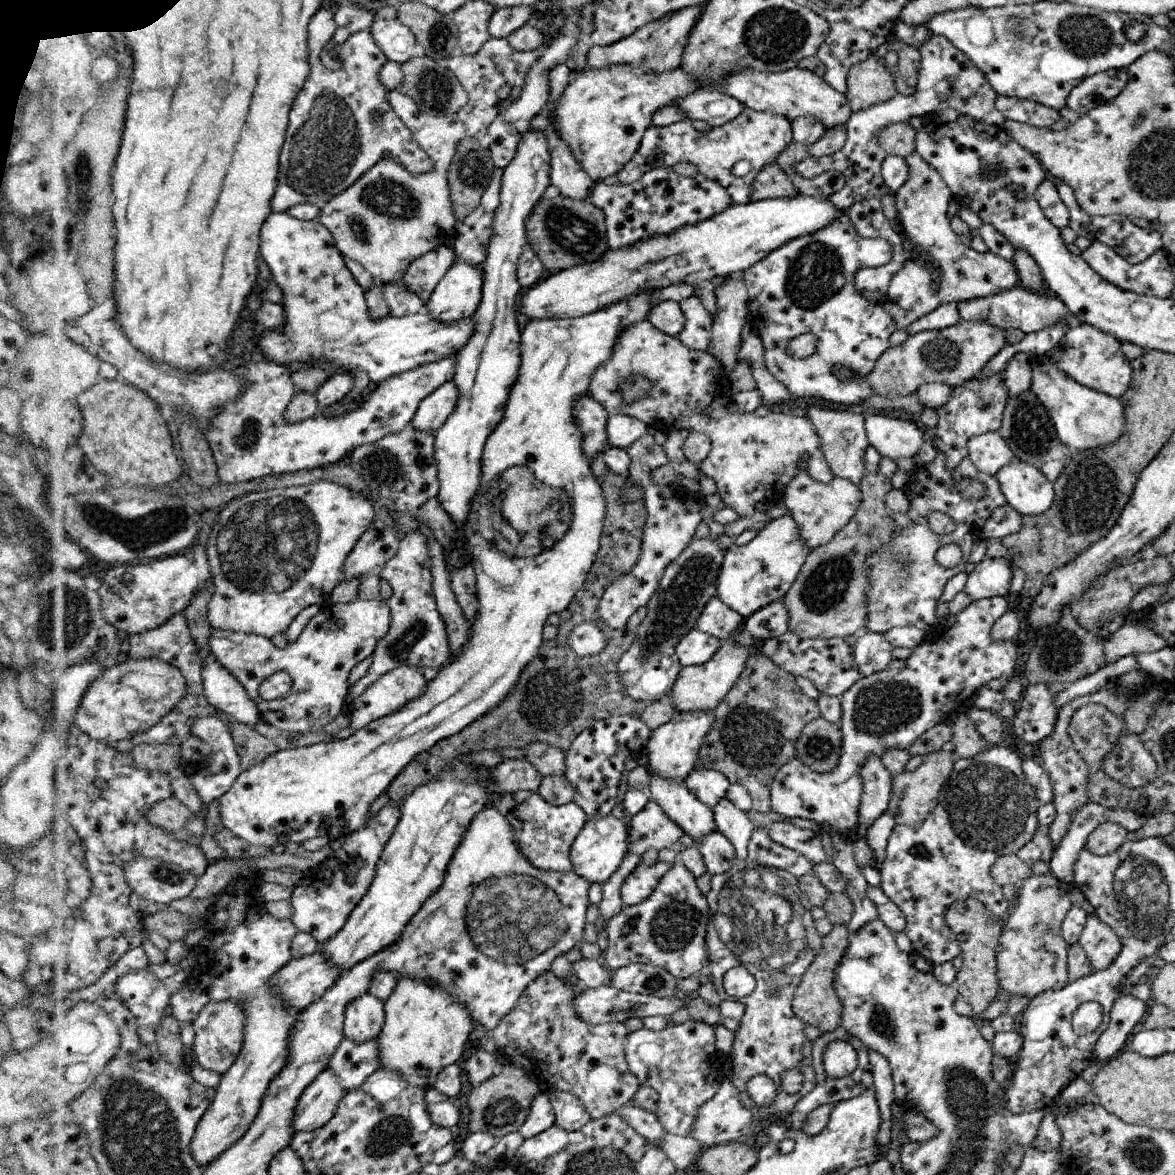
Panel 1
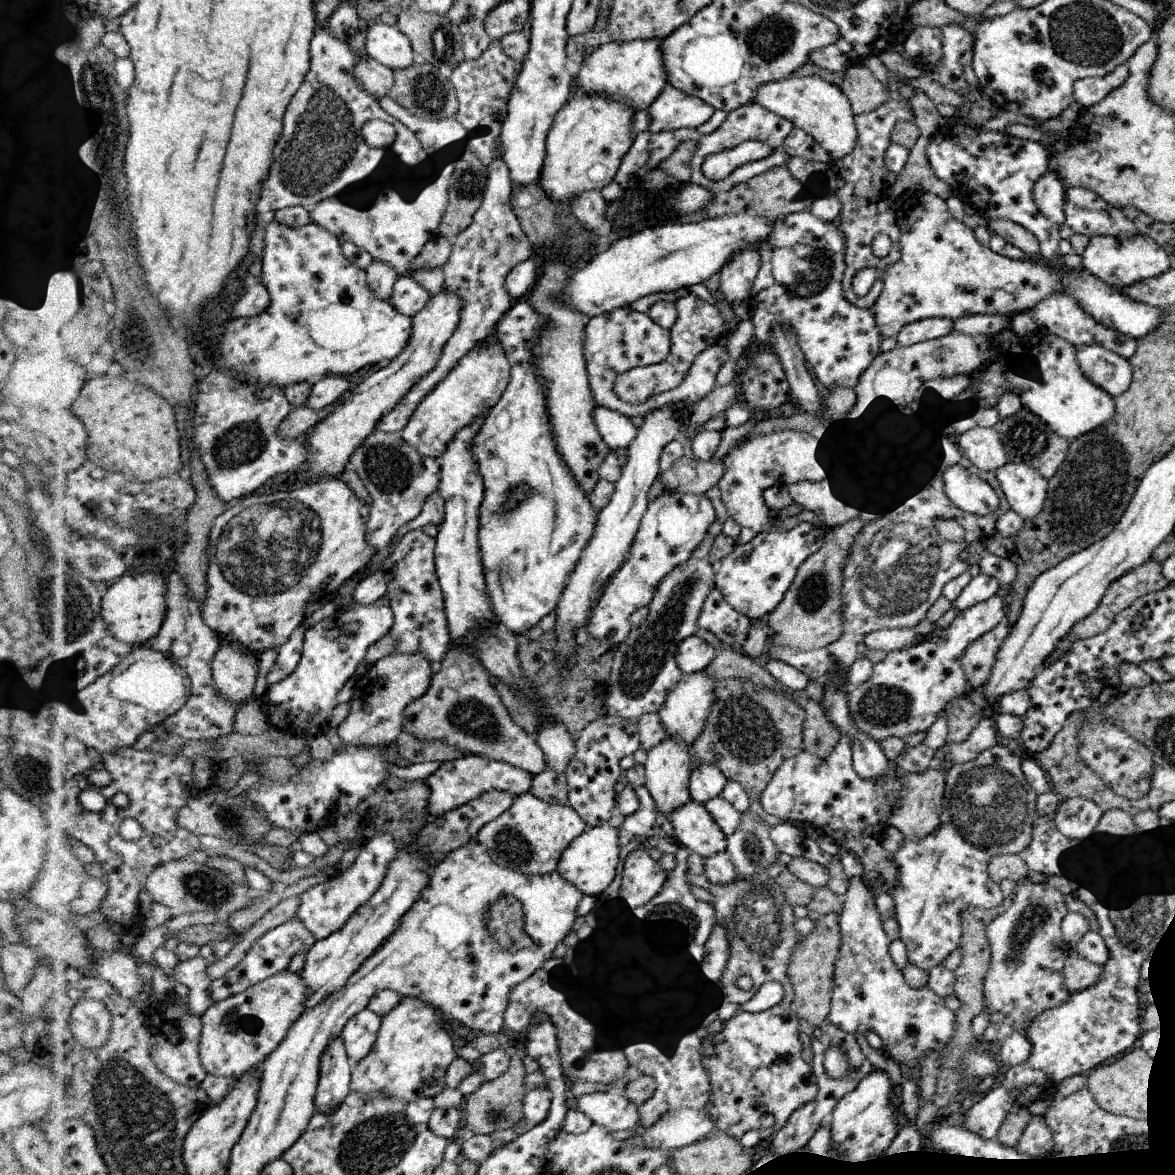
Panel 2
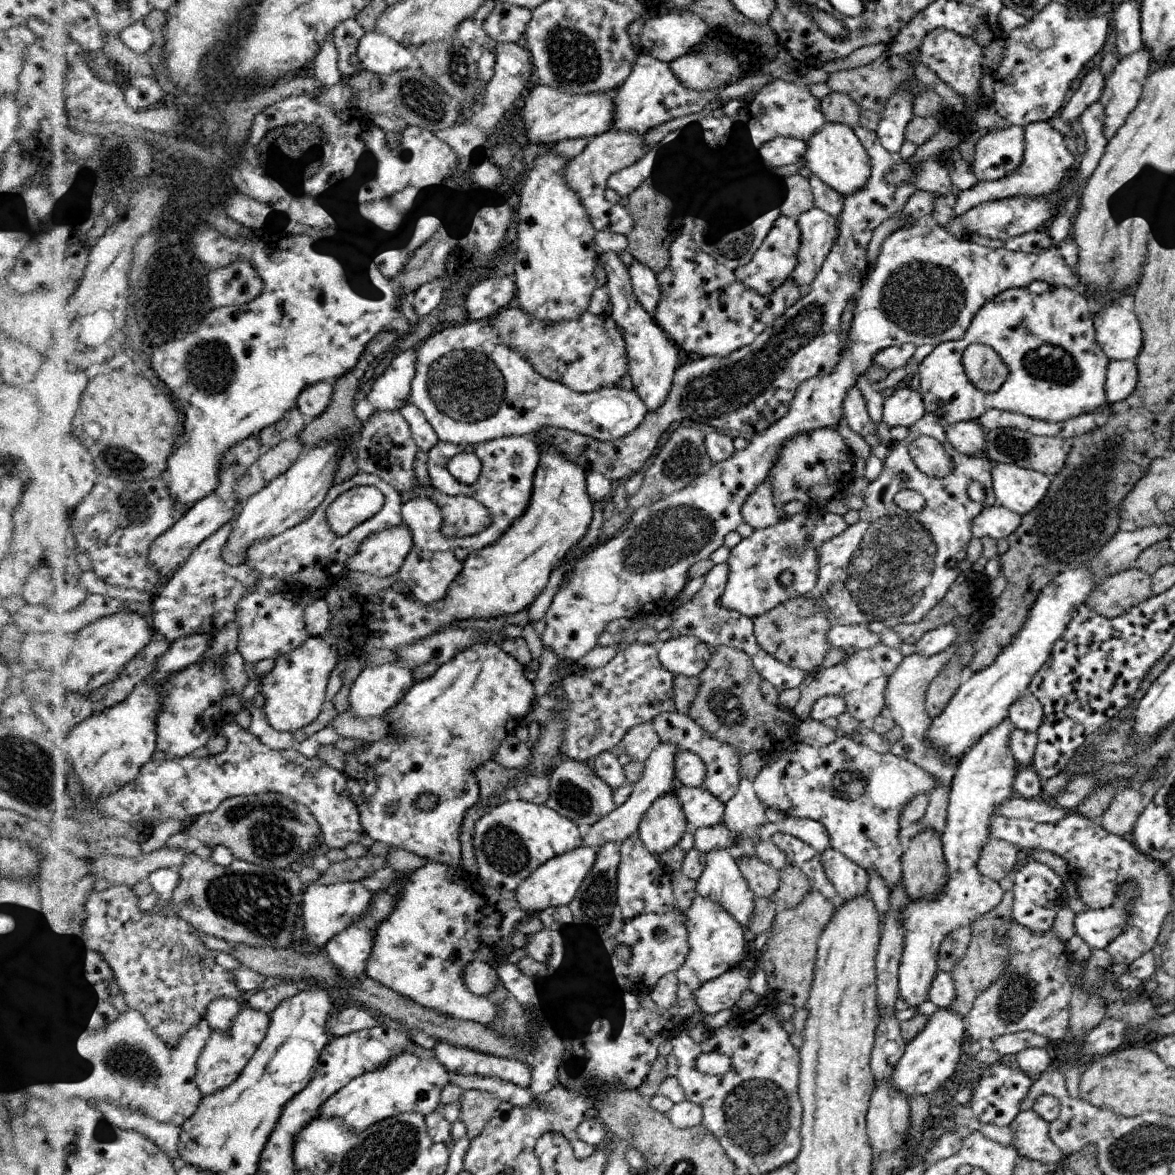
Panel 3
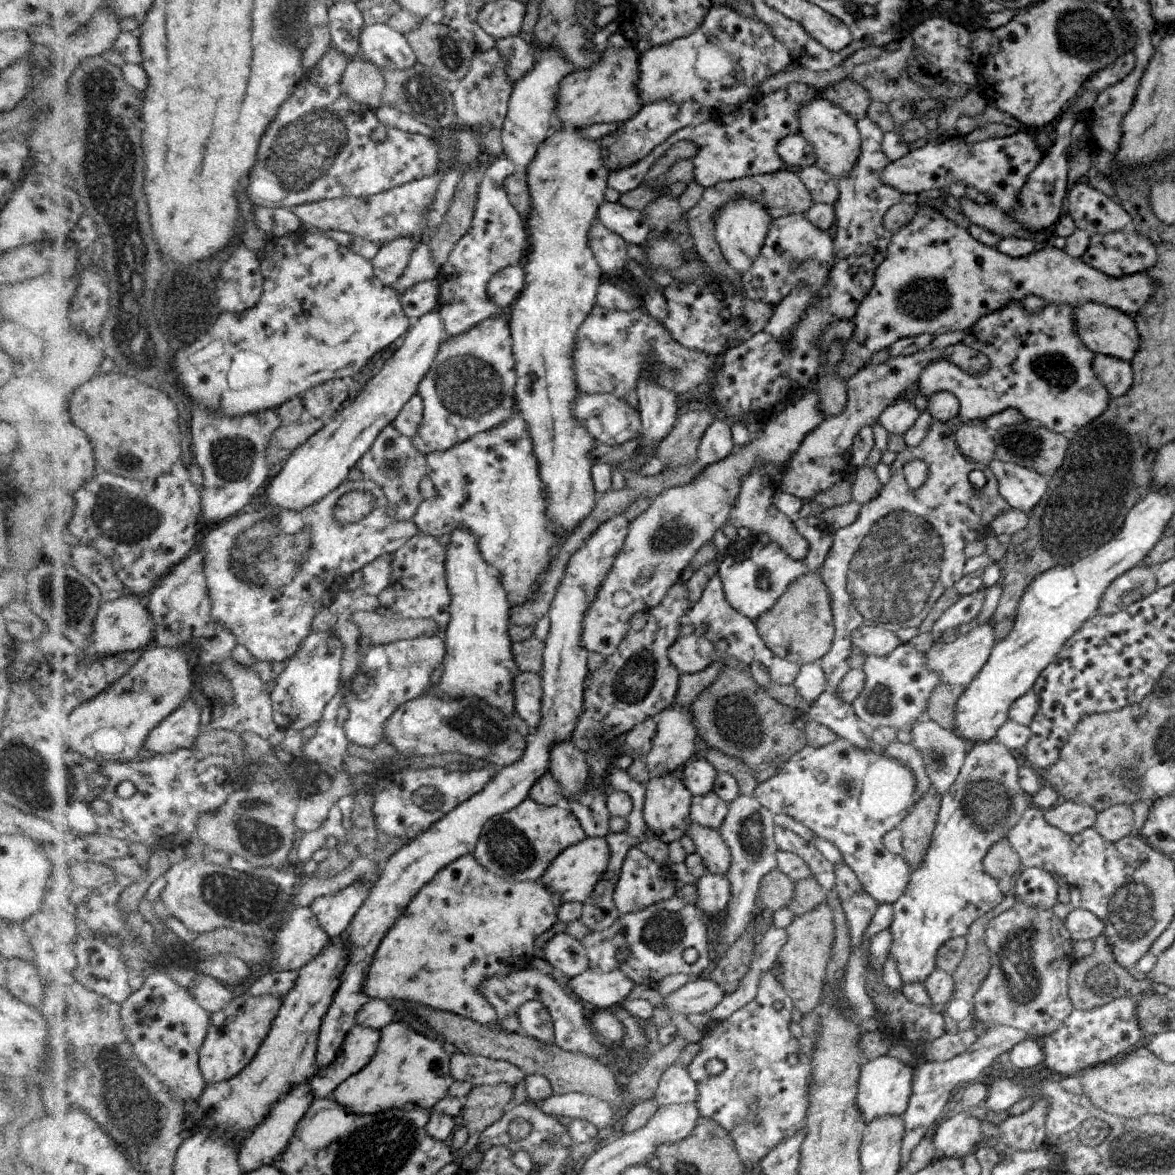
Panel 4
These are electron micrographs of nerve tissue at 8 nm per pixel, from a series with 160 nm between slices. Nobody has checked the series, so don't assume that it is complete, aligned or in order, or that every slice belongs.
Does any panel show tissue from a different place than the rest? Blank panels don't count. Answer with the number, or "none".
none

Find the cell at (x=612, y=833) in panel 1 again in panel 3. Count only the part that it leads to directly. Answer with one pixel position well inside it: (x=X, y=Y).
(x=558, y=883)

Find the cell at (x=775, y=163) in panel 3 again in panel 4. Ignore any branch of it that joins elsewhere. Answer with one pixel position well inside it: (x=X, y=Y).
(x=796, y=150)

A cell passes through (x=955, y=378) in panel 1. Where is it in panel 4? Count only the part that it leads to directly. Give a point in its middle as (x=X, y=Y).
(x=821, y=462)

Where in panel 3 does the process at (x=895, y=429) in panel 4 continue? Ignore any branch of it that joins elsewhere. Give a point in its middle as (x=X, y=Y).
(x=903, y=409)

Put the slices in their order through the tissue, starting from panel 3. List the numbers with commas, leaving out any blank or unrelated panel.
3, 4, 2, 1

